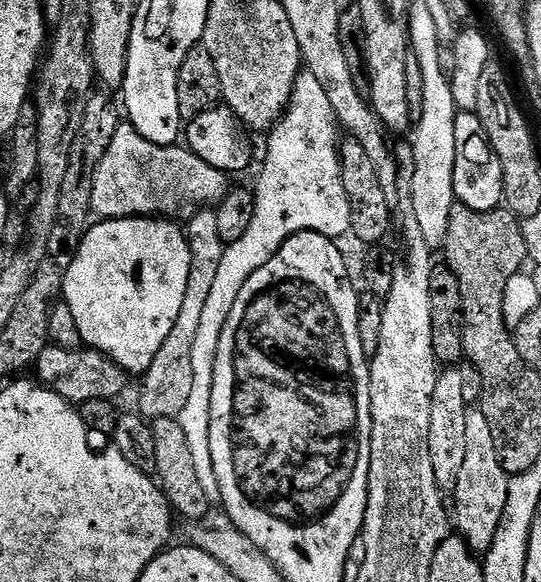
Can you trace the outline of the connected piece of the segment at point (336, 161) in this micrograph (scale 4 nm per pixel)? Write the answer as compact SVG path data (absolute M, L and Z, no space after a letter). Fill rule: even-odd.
M308 71L300 72L295 87L292 89L292 98L284 116L273 126L266 138L267 151L265 161L259 175L259 183L254 186L255 211L252 212L251 224L243 239L225 246L223 259L219 259L219 271L215 271L215 283L211 292L207 294L207 303L203 307L203 315L199 319L199 335L195 335L195 347L191 347L191 395L187 398L187 407L183 407L179 418L183 427L183 435L187 435L187 447L191 447L191 456L195 462L195 472L199 474L199 483L203 491L207 491L210 502L220 502L221 492L219 483L215 479L215 467L211 463L211 443L209 442L209 400L213 386L213 372L215 371L215 355L219 351L219 339L223 335L223 327L227 323L227 315L231 315L231 307L235 307L235 299L239 299L239 291L243 291L243 283L263 267L263 263L277 254L279 247L296 233L318 233L324 237L340 239L349 233L350 204L347 193L343 189L340 150L339 126L327 93L320 86L315 75Z

